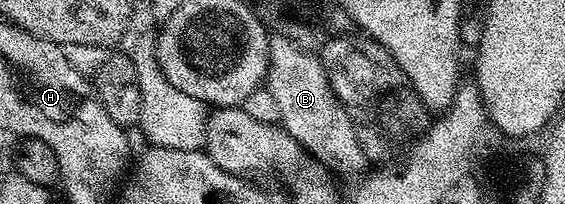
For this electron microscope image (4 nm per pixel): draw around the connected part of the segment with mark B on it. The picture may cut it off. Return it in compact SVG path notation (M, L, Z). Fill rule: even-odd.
M270 35L267 87L271 98L275 98L279 105L281 127L301 144L314 161L320 162L326 169L335 168L339 172L360 173L360 168L366 167L359 138L355 138L355 126L333 92L325 67L312 51L295 46L295 42L286 36Z

